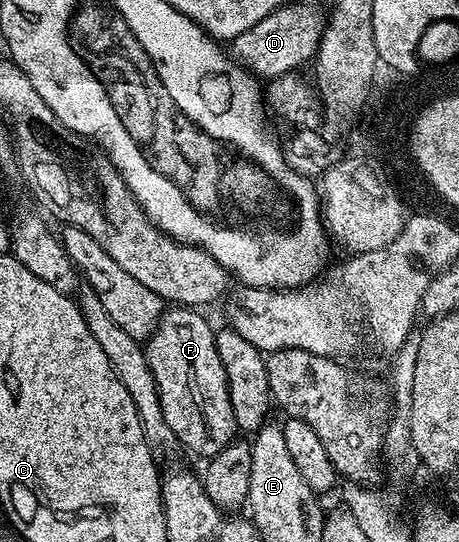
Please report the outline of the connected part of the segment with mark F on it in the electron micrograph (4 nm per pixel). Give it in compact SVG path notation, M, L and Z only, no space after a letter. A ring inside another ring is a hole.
M169 308L161 315L161 322L157 326L157 330L147 340L144 347L147 356L147 364L151 368L151 372L155 376L155 384L159 388L159 400L163 404L163 416L167 420L167 424L171 428L174 439L178 443L181 442L193 454L205 454L204 456L212 456L218 454L228 442L234 441L235 435L238 433L237 421L235 420L235 412L231 408L231 400L229 399L229 385L227 384L227 372L223 368L223 360L219 360L219 348L215 348L215 340L217 335L214 327L209 327L209 322L204 318L202 311L197 308Z

